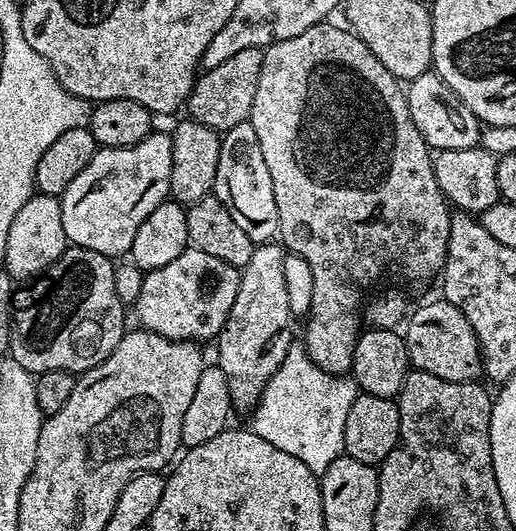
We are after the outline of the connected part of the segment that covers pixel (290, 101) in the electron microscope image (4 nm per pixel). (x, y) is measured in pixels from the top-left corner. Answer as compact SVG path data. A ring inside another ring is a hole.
M325 22L310 26L310 30L302 30L302 34L294 34L294 38L276 40L264 49L262 58L262 74L258 74L258 90L254 93L254 106L250 122L254 126L254 134L258 134L258 146L262 146L262 158L266 158L266 166L270 170L270 182L274 182L274 202L278 202L278 222L280 223L279 239L288 252L306 258L314 277L314 299L310 302L310 310L306 317L308 325L304 328L302 346L308 351L310 359L322 370L334 376L342 376L352 371L354 346L362 331L362 316L356 313L356 307L365 303L364 295L387 274L388 268L396 264L396 272L408 280L428 280L439 273L448 256L448 239L453 213L444 199L442 190L434 178L432 169L433 153L428 143L418 134L418 126L414 126L414 118L410 118L408 98L401 81L374 58L370 46L356 37L356 33L347 27Z

